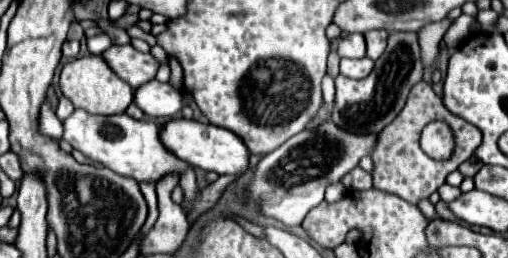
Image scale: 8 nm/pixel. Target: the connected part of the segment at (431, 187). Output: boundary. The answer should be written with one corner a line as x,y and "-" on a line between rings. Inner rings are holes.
419,81
413,87
413,91
409,93
407,105
399,113
399,117
393,119
393,123
389,123
381,131
381,141
377,143
375,151
371,153
371,159
375,163
373,187
387,191
387,193
393,193
393,195
399,195
405,201
419,205
419,201
429,199
429,195
435,193
445,183
447,175
453,173
463,161
467,161
479,145
481,145
481,131
475,125
467,123
465,119
453,115
449,109
445,109
443,101
433,93
431,85
425,81
-
435,119
443,119
455,133
455,153
447,161
433,161
419,147
421,129

